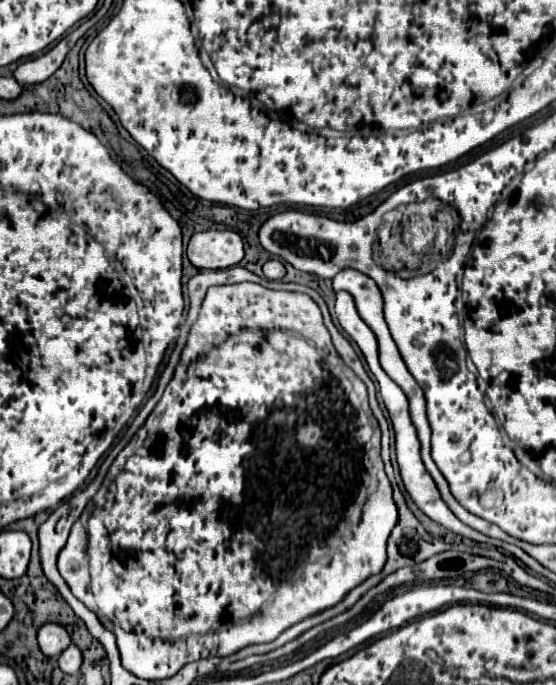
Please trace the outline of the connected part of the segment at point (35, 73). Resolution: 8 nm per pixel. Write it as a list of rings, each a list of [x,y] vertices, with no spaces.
[[[84,20],[81,25],[75,29],[72,34],[66,35],[57,42],[57,46],[53,46],[51,50],[47,50],[41,56],[35,56],[23,64],[17,66],[15,70],[15,78],[19,84],[39,84],[45,82],[65,60],[67,52],[75,46],[77,41],[89,30],[87,28],[87,20]]]

